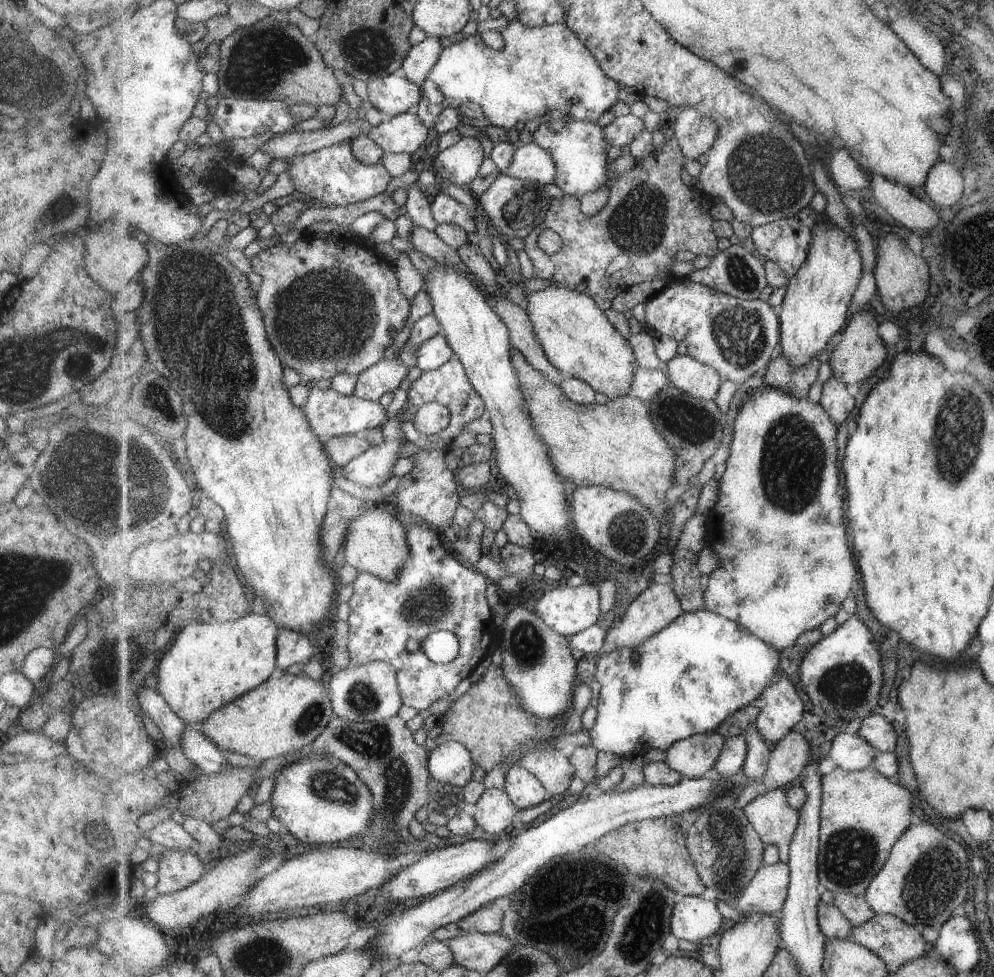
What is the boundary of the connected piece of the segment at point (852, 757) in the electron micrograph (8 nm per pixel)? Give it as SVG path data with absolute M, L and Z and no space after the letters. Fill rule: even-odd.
M843 732L832 740L828 756L837 767L851 772L872 768L877 754L878 751L865 738L857 733Z

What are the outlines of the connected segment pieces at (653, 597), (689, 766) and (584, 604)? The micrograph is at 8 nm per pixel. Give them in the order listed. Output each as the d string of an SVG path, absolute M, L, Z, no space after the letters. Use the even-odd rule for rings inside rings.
M653 583L629 606L629 610L621 622L617 622L616 626L608 632L607 641L600 654L613 652L617 648L639 646L643 639L647 640L647 638L659 634L669 624L675 623L683 614L682 602L679 601L671 585Z
M719 732L695 734L673 744L666 753L666 763L689 779L714 775L717 758L723 752L725 736Z
M588 580L582 586L569 588L569 586L560 586L555 590L546 592L537 600L535 614L545 621L555 632L564 636L580 634L599 622L601 618L601 598L599 598L598 583L594 580Z

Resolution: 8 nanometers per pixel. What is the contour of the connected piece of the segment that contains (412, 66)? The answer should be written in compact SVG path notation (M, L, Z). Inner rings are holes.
M428 36L417 47L413 46L410 55L403 62L405 77L421 86L427 74L431 72L431 68L439 61L443 50L441 40L435 36Z

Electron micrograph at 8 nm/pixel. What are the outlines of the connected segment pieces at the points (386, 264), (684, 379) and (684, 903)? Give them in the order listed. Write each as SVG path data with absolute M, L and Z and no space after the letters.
M302 236L295 244L277 244L275 247L271 246L267 250L263 250L261 254L251 257L251 264L253 272L262 278L261 285L256 290L257 301L266 321L266 330L271 346L278 353L284 367L293 369L303 381L310 385L321 379L331 381L339 374L359 376L377 365L385 356L385 349L393 344L396 333L405 328L407 316L411 314L411 300L401 291L399 278L397 278L397 272L395 272L392 262L373 252L367 245L358 243L354 238L323 240L323 238L313 238L313 236Z
M689 354L675 356L668 366L667 376L674 386L683 388L690 396L715 401L723 382L715 368L695 360Z
M685 895L675 906L670 927L677 939L704 944L707 938L719 932L723 916L717 910L716 900Z

